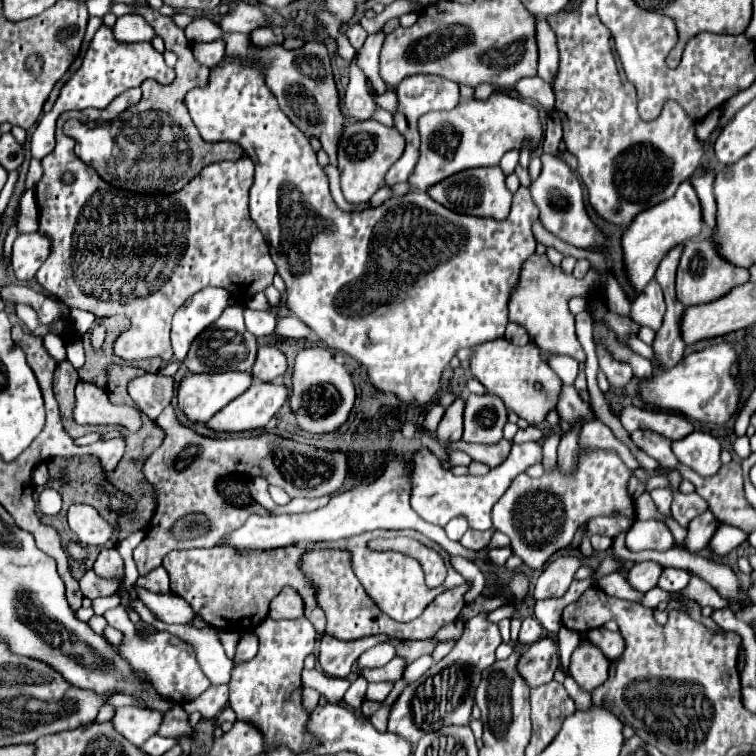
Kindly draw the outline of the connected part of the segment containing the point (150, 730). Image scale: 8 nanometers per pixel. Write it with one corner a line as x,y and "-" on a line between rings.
124,706
124,708
116,708
116,712
112,716
112,726
128,742
142,746
150,736
156,734
160,720
162,720
162,716
152,710

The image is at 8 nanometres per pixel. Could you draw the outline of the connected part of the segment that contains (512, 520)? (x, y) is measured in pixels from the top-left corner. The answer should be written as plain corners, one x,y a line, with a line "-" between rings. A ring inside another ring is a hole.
596,450
588,454
588,458
580,458
576,474
570,476
560,474
558,468
554,468
552,472
540,478
530,478
526,474
520,474
512,480
504,496
494,504
492,524
496,530
504,532
512,540
512,552
518,554
526,566
542,568
544,562
558,550
558,546
566,546
566,540
574,538
574,522
584,522
590,516
616,516
616,514
622,514
632,522
636,520
634,498
628,492
628,480
630,480
630,470
624,466
624,462
620,462
620,458
616,458
616,454
612,454
612,450
610,452

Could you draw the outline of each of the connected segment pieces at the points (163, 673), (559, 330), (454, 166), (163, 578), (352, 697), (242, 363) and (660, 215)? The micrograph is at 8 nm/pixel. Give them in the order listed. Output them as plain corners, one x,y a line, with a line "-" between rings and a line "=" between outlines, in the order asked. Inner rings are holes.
122,606
108,610
106,622
120,632
124,632
126,642
122,646
118,646
120,654
124,658
128,658
128,662
134,670
142,670
148,674
148,678
154,684
154,688
158,690
158,694
168,696
168,698
176,700
178,704
182,704
182,702
190,702
190,700
198,698
206,688
210,687
210,681
204,676
204,672
200,672
200,666
194,658
194,650
180,638
176,638
166,631
155,631
149,635
140,634
=
546,256
530,258
520,274
520,286
510,298
510,322
518,322
528,330
530,340
540,348
540,358
548,364
550,356
570,356
580,364
586,362
586,354
574,332
574,316
568,310
568,300
574,296
586,298
598,284
598,274
590,270
584,280
564,278
560,268
554,268
=
492,94
488,100
468,100
458,104
454,110
428,112
418,122
422,146
420,160
410,176
410,186
414,190
426,192
428,186
444,180
448,174
456,174
456,170
476,168
476,166
498,166
500,158
516,148
522,148
522,140
532,136
532,148
538,146
542,136
542,126
538,120
538,110
508,94
=
162,566
154,568
152,572
148,572
148,576
140,576
136,584
146,588
146,590
150,590
150,592
158,592
158,594
170,590
170,586
168,586
168,574
166,574
166,570
=
358,676
352,686
346,690
344,694
344,700
350,704
350,706
356,706
360,708
362,702
364,702
364,694
366,694
366,686
368,686
368,680
364,676
=
232,306
224,310
222,316
190,344
184,364
192,374
218,374
228,370
238,370
238,372
250,370
254,366
254,360
256,360
256,336
246,330
242,308
=
682,182
680,190
676,190
672,198
644,210
644,214
638,214
634,218
632,226
628,226
622,236
622,248
624,248
626,270
636,292
640,292
654,278
656,268
660,260
668,254
668,250
684,244
690,238
696,238
702,230
702,224
704,224
702,206
690,182

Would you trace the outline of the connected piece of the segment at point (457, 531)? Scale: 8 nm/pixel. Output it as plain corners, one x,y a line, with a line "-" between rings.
464,516
452,518
452,520
444,526
444,530
446,530
446,534
448,534
450,540
460,540
462,534
464,534
464,528
468,528
468,522
466,522

